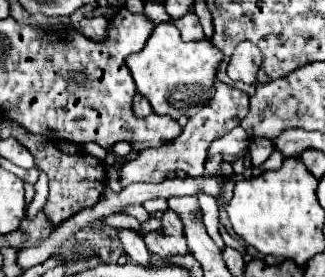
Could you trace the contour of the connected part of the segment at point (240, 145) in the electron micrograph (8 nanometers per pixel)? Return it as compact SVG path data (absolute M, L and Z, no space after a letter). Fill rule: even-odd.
M234 127L230 131L230 139L216 139L210 147L208 147L208 157L214 157L218 153L222 155L240 155L246 151L246 147L250 145L250 139L246 137L246 131L242 127Z

